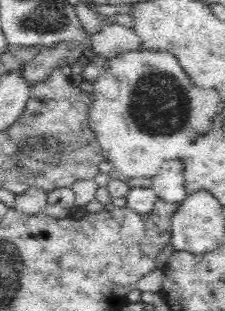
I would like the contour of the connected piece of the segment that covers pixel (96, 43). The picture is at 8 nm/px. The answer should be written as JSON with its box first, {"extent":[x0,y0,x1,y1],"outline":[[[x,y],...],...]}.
{"extent":[91,25,143,59],"outline":[[[106,25],[101,31],[91,35],[91,45],[94,54],[106,57],[107,59],[116,58],[124,52],[130,50],[140,50],[143,48],[140,37],[132,27],[118,25]]]}

